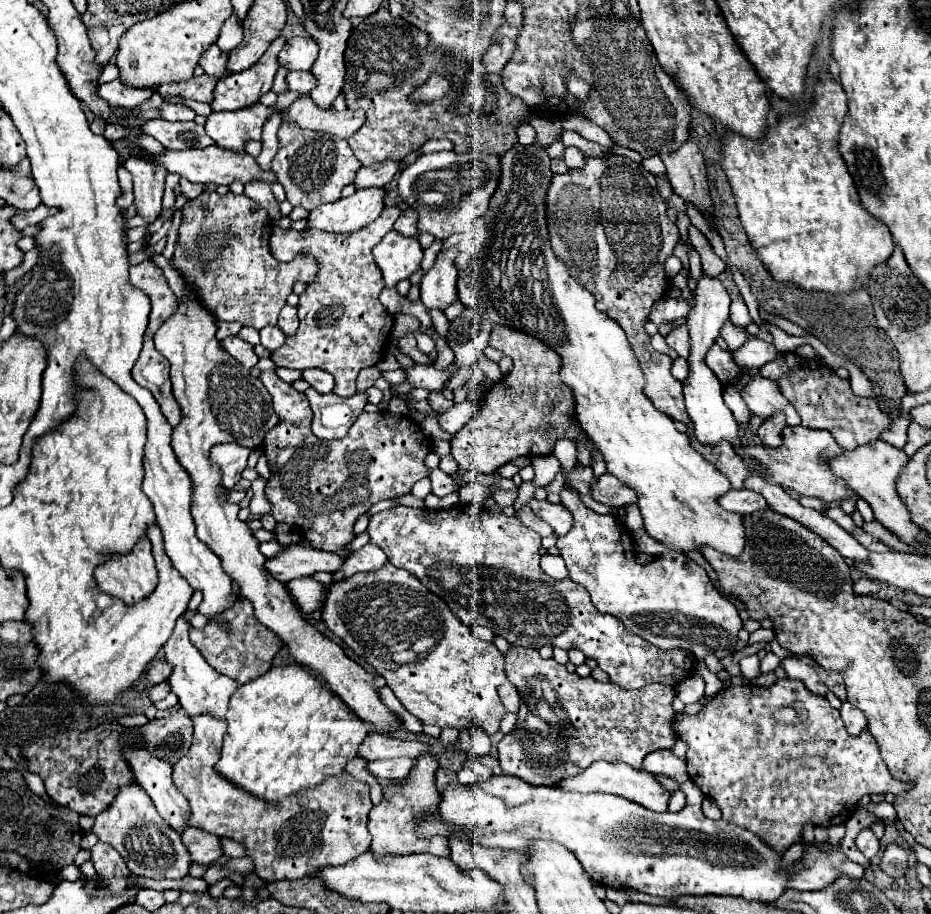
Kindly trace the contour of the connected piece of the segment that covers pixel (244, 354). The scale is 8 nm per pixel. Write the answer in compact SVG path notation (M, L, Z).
M236 335L224 339L224 341L222 341L222 347L224 347L240 365L244 365L246 369L252 369L252 367L258 363L258 357L256 357L256 353L254 353L254 347L252 347L250 343L242 341L242 339L236 337Z

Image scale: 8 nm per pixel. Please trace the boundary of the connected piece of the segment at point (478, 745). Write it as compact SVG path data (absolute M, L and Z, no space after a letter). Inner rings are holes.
M476 729L476 731L472 731L472 741L474 741L474 747L472 747L472 751L468 753L468 759L470 759L470 761L478 761L478 759L486 757L488 751L490 751L490 741L488 741L488 737L486 737L480 729Z

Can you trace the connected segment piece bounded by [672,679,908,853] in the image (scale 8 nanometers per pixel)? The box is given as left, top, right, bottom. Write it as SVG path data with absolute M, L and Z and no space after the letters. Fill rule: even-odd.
M778 679L772 687L756 687L756 685L738 685L738 687L728 687L728 689L722 689L716 697L712 697L708 701L708 705L694 717L690 715L684 715L684 713L676 713L674 715L674 721L672 721L672 729L674 733L678 733L678 737L682 741L688 743L688 775L690 779L698 785L698 789L710 797L722 811L722 819L724 821L730 821L730 823L736 823L748 831L752 831L756 837L760 837L764 843L768 843L776 853L784 853L788 847L792 847L794 843L802 843L802 833L804 833L804 827L806 825L814 825L814 827L830 827L830 825L842 825L844 823L844 815L848 817L848 811L854 811L858 807L858 801L864 797L864 795L874 795L874 793L892 793L892 795L904 795L908 791L908 785L902 783L902 781L896 781L886 763L882 761L880 757L880 749L878 749L878 743L874 741L874 737L864 731L862 735L858 737L852 737L848 735L842 719L840 719L840 713L836 709L830 707L830 703L826 701L826 697L818 697L818 695L812 695L808 693L808 689L804 687L804 683L800 683L798 679ZM788 705L794 709L796 717L788 723L788 717L784 715Z

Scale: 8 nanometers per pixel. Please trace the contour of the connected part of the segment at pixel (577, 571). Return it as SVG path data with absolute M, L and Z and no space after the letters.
M570 485L560 493L562 505L568 507L574 515L574 527L568 535L558 537L560 557L566 561L568 577L588 589L592 603L600 613L608 613L618 617L628 631L642 637L644 641L660 647L660 649L682 649L694 653L698 659L704 659L708 653L718 659L732 657L738 645L738 631L742 629L742 619L738 617L736 607L724 599L712 585L706 571L688 559L684 553L676 553L666 549L648 565L640 565L636 561L636 553L630 541L630 535L622 523L618 523L612 515L598 515L584 507L576 489Z

